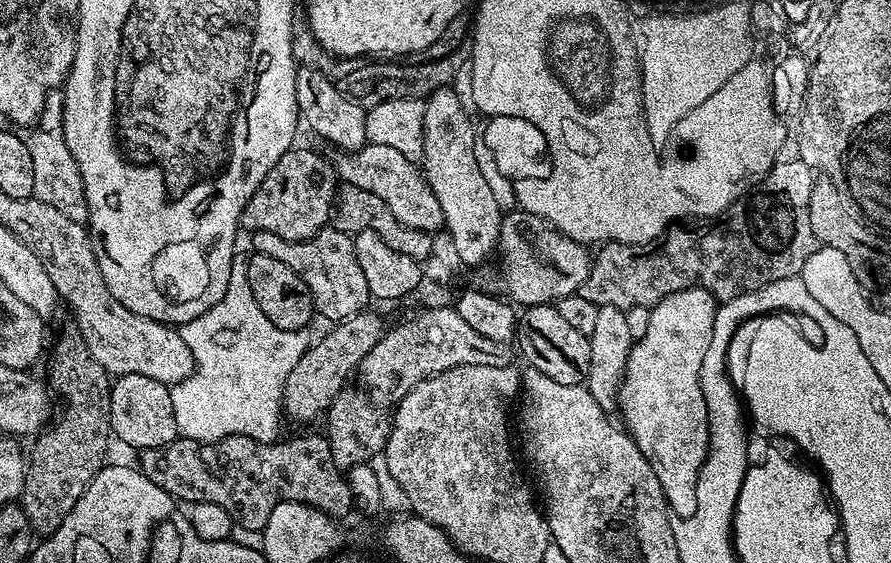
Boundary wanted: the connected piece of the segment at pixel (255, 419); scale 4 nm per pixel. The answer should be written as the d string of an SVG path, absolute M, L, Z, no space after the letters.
M240 255L232 257L226 294L206 314L178 328L196 363L190 378L171 385L176 430L186 440L249 436L263 444L273 443L281 435L284 383L310 343L307 331L278 330L262 314L250 290L248 256Z

